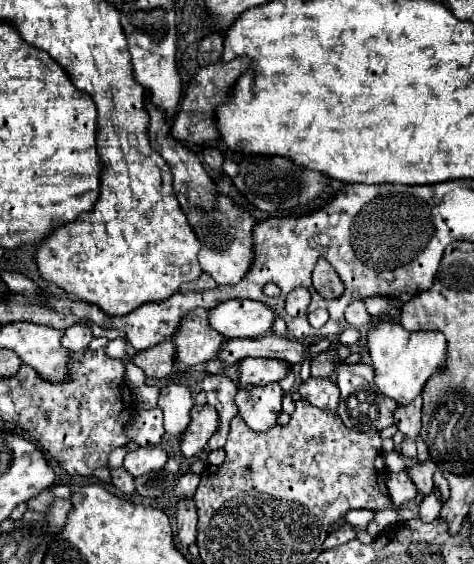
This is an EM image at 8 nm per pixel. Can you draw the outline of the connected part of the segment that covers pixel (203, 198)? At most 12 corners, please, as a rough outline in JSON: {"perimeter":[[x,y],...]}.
{"perimeter":[[161,110],[149,140],[201,240],[199,264],[239,284],[255,262],[257,220],[213,194],[197,154],[169,134]]}

